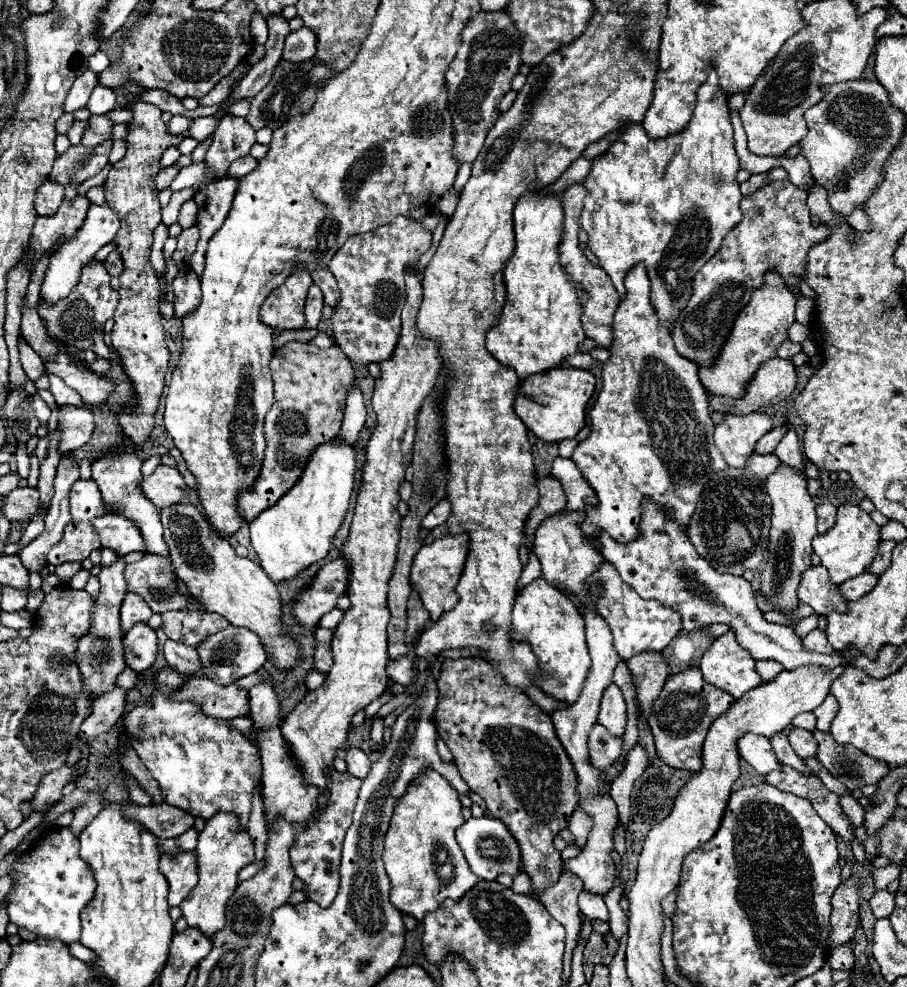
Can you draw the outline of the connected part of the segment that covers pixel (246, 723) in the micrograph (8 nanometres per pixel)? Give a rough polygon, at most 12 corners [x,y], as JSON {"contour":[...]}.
{"contour":[[249,716],[226,721],[229,727],[242,733],[250,732],[253,724]]}

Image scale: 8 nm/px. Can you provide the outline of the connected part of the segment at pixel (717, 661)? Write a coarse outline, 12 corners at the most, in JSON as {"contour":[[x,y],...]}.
{"contour":[[732,631],[700,661],[706,683],[734,699],[762,683]]}

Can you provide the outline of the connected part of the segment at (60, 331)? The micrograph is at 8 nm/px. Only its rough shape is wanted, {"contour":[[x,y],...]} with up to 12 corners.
{"contour":[[90,261],[52,309],[38,305],[58,343],[110,359],[104,323],[118,305],[110,275]]}

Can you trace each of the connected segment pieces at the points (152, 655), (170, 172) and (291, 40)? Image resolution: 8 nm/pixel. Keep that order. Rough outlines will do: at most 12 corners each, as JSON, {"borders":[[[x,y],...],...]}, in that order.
{"borders":[[[134,625],[124,635],[124,659],[142,673],[158,655],[156,631]],[[161,168],[155,178],[158,191],[169,187],[180,168]],[[310,29],[286,37],[282,59],[306,63],[316,55]]]}

